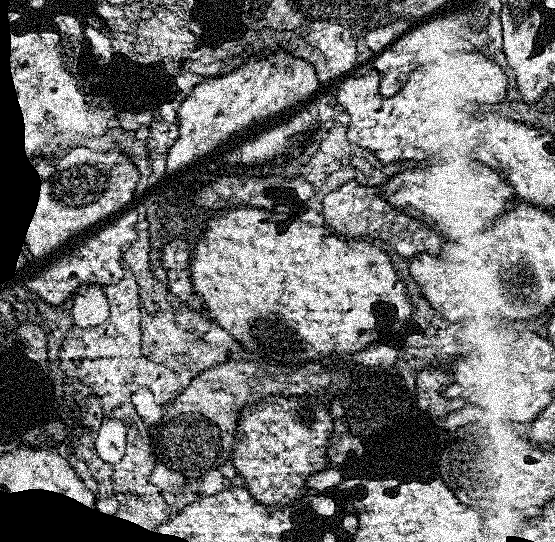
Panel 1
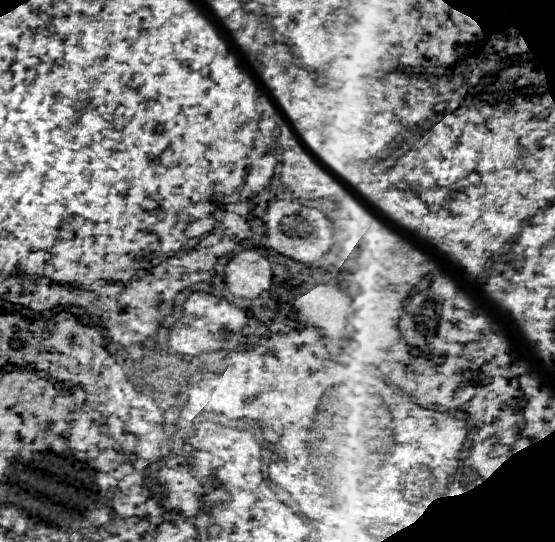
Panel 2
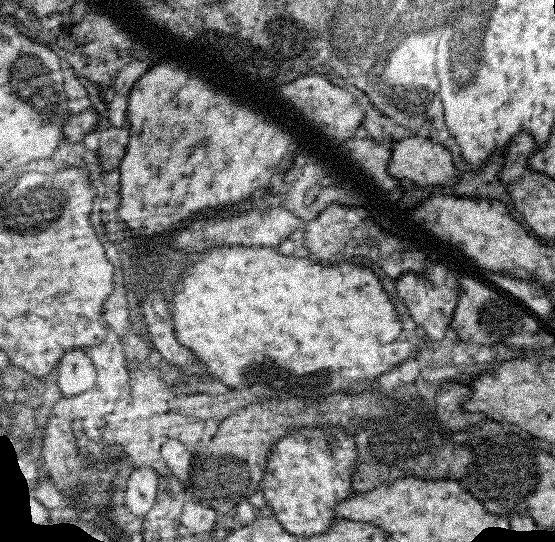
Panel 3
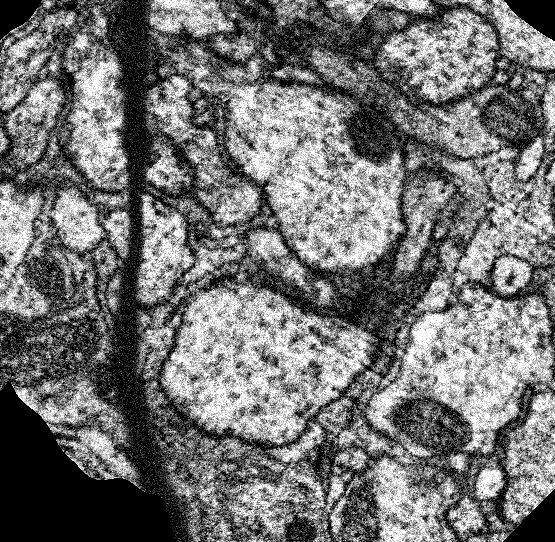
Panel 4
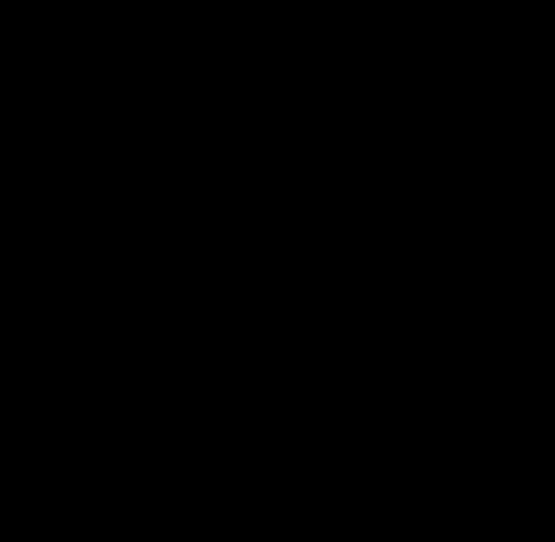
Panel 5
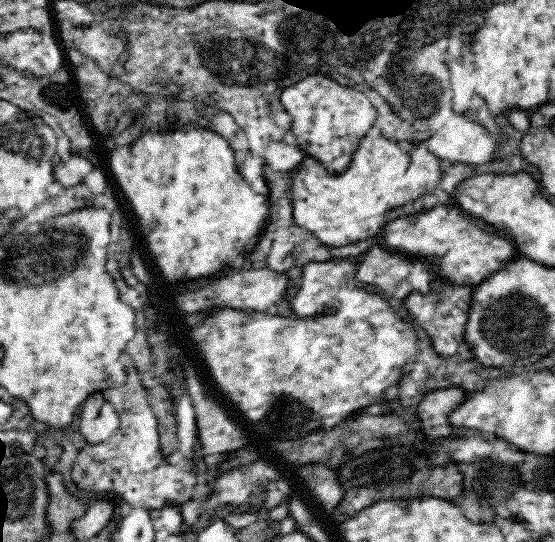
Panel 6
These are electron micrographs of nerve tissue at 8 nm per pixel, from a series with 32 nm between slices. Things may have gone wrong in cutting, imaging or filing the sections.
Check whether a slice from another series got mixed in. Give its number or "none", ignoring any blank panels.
2

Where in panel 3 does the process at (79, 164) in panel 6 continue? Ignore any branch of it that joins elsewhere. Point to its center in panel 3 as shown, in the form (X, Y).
(77, 127)

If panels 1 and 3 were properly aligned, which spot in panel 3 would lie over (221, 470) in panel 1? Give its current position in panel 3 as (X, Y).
(251, 501)

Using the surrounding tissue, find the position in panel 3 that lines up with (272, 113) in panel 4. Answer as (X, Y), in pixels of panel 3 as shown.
(360, 331)

